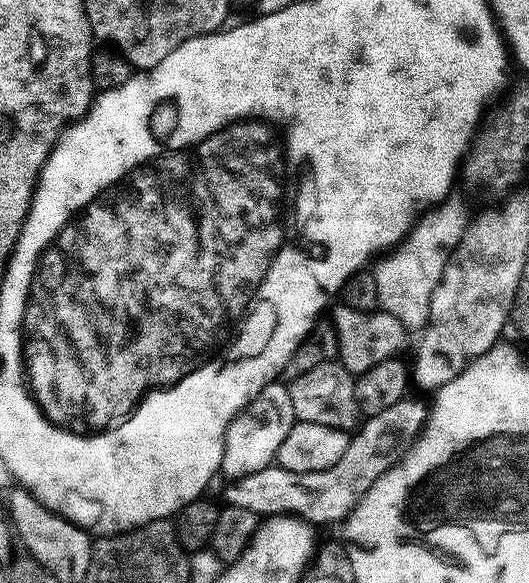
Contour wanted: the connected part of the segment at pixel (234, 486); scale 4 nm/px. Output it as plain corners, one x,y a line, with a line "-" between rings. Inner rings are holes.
412,399
399,400
394,402
394,406
367,417
349,439
346,454
342,454
342,458
338,458
338,462
334,462
334,466
324,472
301,472
298,478
294,478
294,473
290,470
269,466
229,483
229,488
224,492
225,501
242,510
255,512
260,518
280,514
285,510
295,510
313,526
332,524
335,520
343,521
366,489
387,468
392,467
405,445
414,440
424,427
429,407
425,401
423,404
420,400

